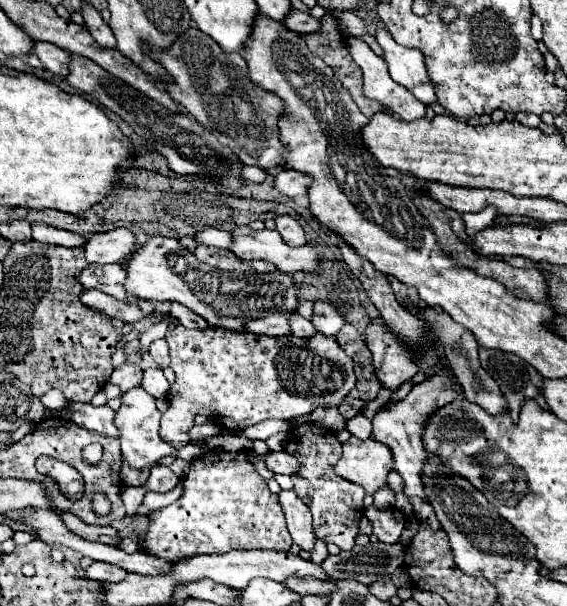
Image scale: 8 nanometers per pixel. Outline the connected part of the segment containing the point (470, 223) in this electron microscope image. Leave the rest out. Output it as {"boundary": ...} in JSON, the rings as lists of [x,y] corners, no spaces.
{"boundary":[[[485,207],[485,209],[477,211],[477,213],[465,213],[465,215],[463,215],[465,233],[467,233],[469,237],[477,235],[479,231],[487,229],[487,227],[493,223],[495,217],[497,217],[497,211],[495,211],[493,207]]]}

